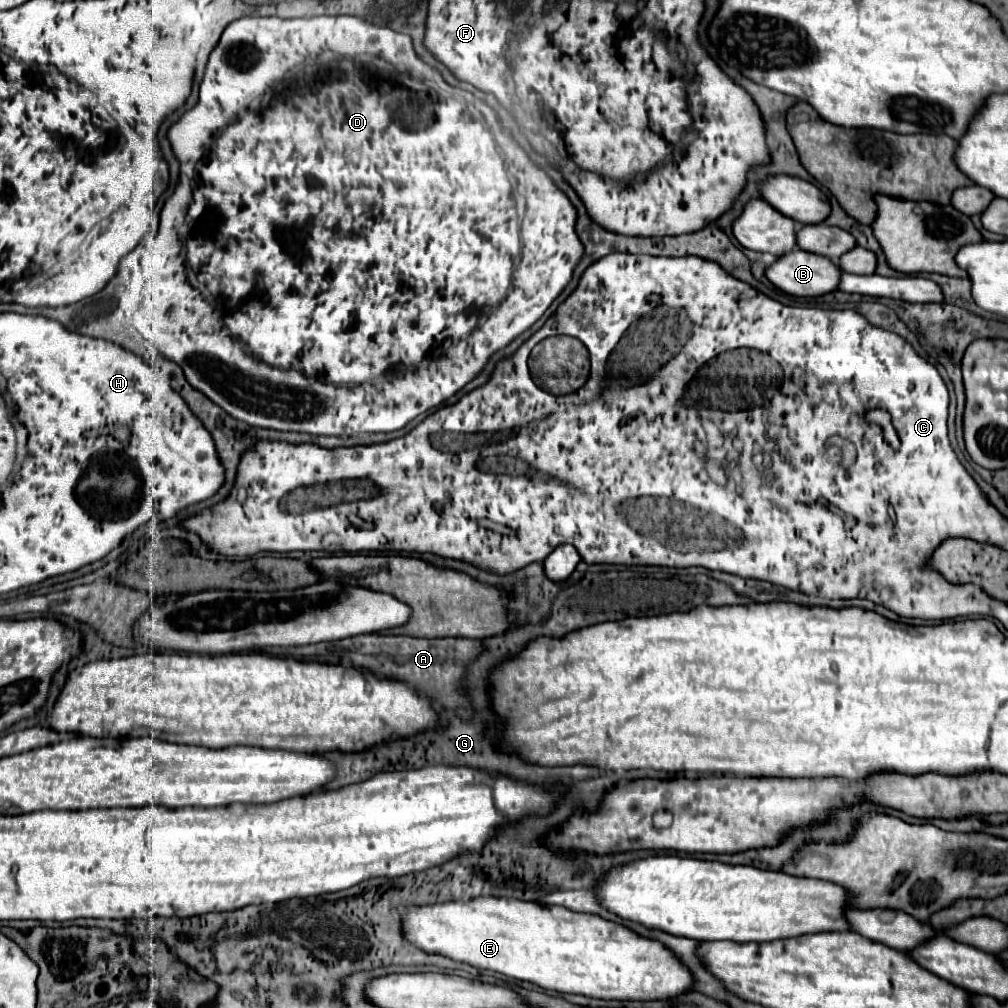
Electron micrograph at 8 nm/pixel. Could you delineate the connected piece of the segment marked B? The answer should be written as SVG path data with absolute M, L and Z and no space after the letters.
M795 249L783 257L779 257L769 269L767 269L767 277L773 285L777 285L781 291L795 295L795 297L819 297L831 291L839 289L841 283L841 267L827 259L827 257L819 257L815 253L807 253L801 249Z

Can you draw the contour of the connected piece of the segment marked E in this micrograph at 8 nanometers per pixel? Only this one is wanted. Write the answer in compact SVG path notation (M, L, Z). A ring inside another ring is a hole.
M477 897L471 901L449 901L449 903L439 903L439 905L427 905L427 907L407 907L401 909L401 923L403 923L403 933L405 939L409 939L413 945L421 947L427 953L439 953L439 955L447 955L455 961L463 961L469 963L477 969L491 969L497 973L503 973L511 979L523 979L523 981L531 981L543 989L549 991L559 991L559 993L577 993L577 995L585 995L585 997L595 997L595 999L619 999L619 1001L663 1001L663 999L673 999L679 997L683 993L687 993L695 979L689 971L687 965L683 965L677 955L665 947L661 941L655 939L647 939L637 935L635 931L631 931L629 927L623 927L619 923L607 921L599 915L593 913L575 913L569 911L565 907L557 907L557 905L547 905L543 907L541 903L533 903L533 901L519 901L519 899L499 899L499 897Z

